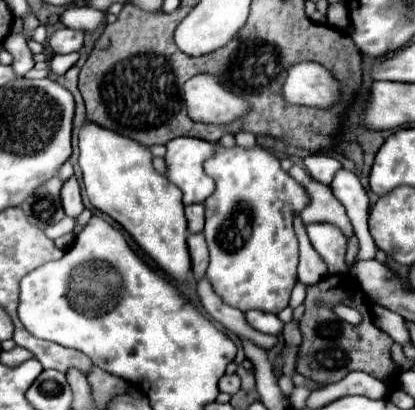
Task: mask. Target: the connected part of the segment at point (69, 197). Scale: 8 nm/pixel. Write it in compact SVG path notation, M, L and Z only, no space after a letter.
M72 176L70 180L64 182L62 190L60 190L60 198L62 198L62 208L64 212L70 216L70 218L78 218L84 210L84 204L82 204L82 196L80 196L80 186L78 186L78 180L76 176Z

